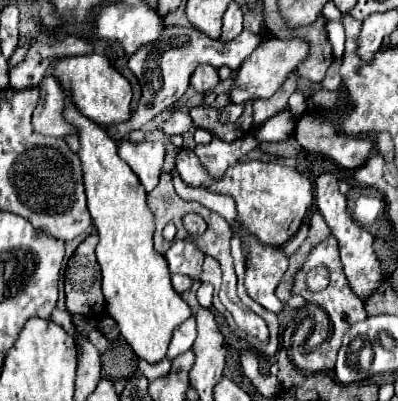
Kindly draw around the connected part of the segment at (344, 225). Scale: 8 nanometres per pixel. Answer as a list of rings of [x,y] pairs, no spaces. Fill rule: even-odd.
[[[322,174],[316,180],[316,188],[314,188],[314,198],[316,198],[316,206],[320,210],[320,214],[324,216],[326,224],[332,230],[332,236],[340,242],[340,258],[342,258],[342,266],[344,266],[344,274],[354,290],[354,294],[360,300],[368,300],[370,292],[376,292],[382,284],[382,272],[380,272],[380,262],[372,250],[372,242],[374,236],[370,232],[366,232],[362,226],[356,224],[356,220],[350,216],[348,208],[346,208],[346,196],[338,190],[338,178],[334,174]]]

